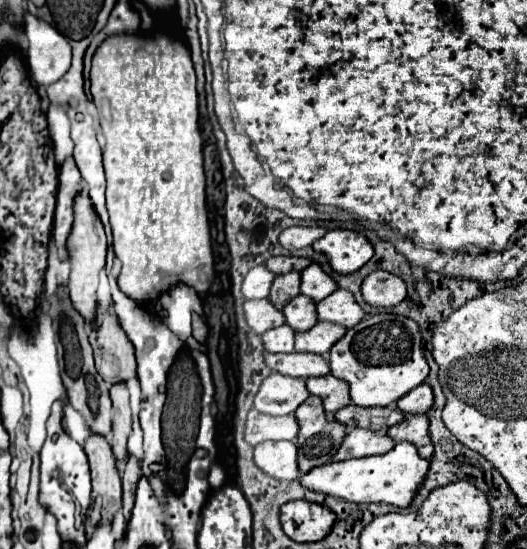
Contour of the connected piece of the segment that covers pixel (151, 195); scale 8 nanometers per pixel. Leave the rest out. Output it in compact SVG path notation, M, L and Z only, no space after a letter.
M155 34L155 36L111 36L107 38L93 56L91 66L91 94L101 118L101 132L105 136L105 150L103 150L103 166L107 176L107 210L113 228L113 248L115 256L121 260L123 268L117 278L119 290L135 300L139 306L149 306L151 300L159 298L161 294L169 292L175 284L187 284L197 292L199 298L205 298L213 280L213 250L211 250L211 234L209 234L209 216L207 216L207 202L205 202L205 170L203 170L203 136L199 130L199 104L197 104L197 90L195 90L195 70L191 62L189 48L169 36Z

